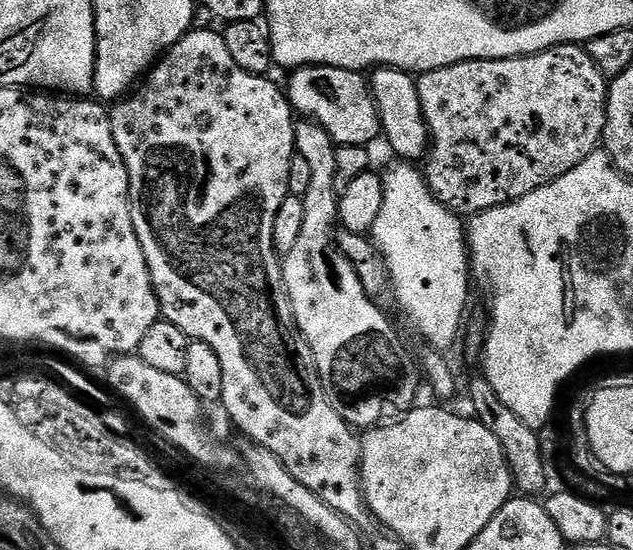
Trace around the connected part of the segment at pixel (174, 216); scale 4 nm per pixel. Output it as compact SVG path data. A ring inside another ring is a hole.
M193 28L182 36L182 40L178 40L178 44L174 44L165 52L159 61L157 61L156 65L148 71L143 81L135 87L134 93L131 96L117 101L115 105L111 107L110 117L112 120L112 131L114 132L114 144L118 144L118 152L122 152L124 163L126 164L126 172L128 173L128 198L132 202L134 232L138 232L138 244L142 244L142 252L146 256L146 264L150 268L150 276L152 277L152 283L156 289L163 321L174 324L178 328L182 328L182 332L189 340L201 342L202 344L210 344L210 348L214 348L214 352L218 352L218 360L222 360L222 396L220 397L220 402L222 403L222 407L224 406L225 412L232 417L233 424L248 437L248 440L251 440L255 445L266 448L270 452L274 452L274 456L278 456L278 460L282 460L282 464L286 464L286 472L290 472L290 476L294 476L294 480L298 480L298 484L306 484L306 488L310 488L310 492L314 492L314 496L318 496L318 500L326 500L326 504L330 504L330 508L334 508L338 513L344 516L357 531L365 532L364 530L368 530L371 526L374 526L374 519L372 514L368 511L368 505L364 503L364 490L360 486L361 439L359 437L355 438L355 436L352 435L355 434L353 427L349 426L342 416L338 416L338 412L334 412L334 408L326 396L324 385L318 376L314 352L310 352L310 344L306 344L306 340L294 320L290 296L286 292L286 284L284 283L282 258L281 255L276 253L276 249L274 248L274 216L278 212L278 208L282 208L282 200L289 197L288 181L290 180L290 160L296 154L296 122L294 121L292 103L289 102L287 93L285 93L281 87L279 90L279 88L271 82L272 80L271 77L263 74L251 74L242 68L238 68L238 64L234 64L234 56L230 56L230 52L226 48L226 40L224 39L223 33L216 31L215 34L212 30Z

